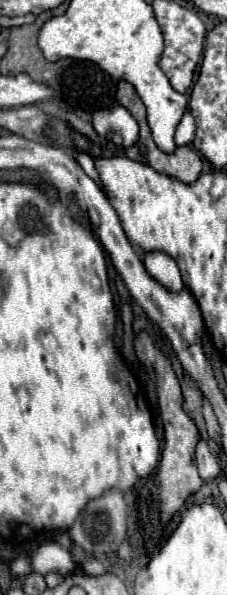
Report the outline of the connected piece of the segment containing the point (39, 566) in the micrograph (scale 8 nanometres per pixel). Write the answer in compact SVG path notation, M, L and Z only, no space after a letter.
M49 541L49 543L43 543L31 555L31 567L35 573L41 573L41 575L47 575L53 571L53 573L59 573L65 577L71 571L75 571L75 561L67 549Z

